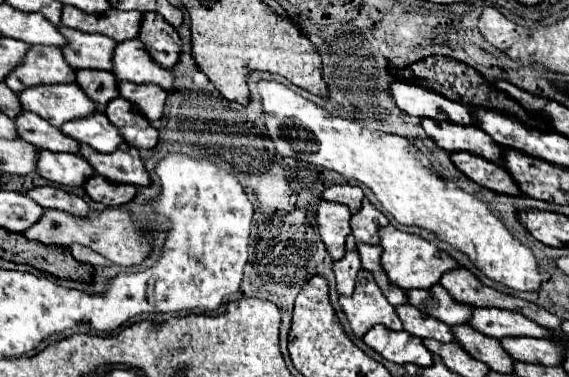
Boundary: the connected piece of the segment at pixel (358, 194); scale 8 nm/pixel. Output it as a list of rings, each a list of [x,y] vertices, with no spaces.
[[[335,184],[331,188],[327,188],[321,196],[323,200],[331,200],[331,202],[341,202],[347,204],[351,214],[357,214],[361,208],[361,200],[363,200],[363,190],[359,186],[351,186],[351,184]]]

